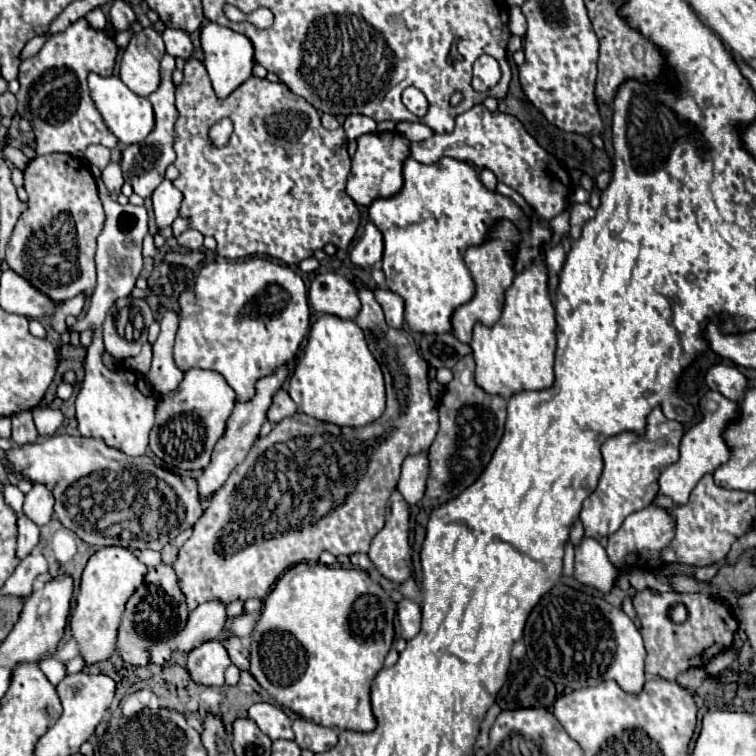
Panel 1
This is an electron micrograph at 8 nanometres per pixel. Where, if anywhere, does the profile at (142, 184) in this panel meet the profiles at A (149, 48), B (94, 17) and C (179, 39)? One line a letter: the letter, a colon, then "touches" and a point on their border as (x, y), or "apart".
A: touches (159, 75)
B: apart
C: touches (170, 55)

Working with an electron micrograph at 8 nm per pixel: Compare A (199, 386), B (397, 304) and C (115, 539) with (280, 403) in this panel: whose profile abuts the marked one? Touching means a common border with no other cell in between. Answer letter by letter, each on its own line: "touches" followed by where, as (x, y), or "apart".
A: apart
B: apart
C: apart

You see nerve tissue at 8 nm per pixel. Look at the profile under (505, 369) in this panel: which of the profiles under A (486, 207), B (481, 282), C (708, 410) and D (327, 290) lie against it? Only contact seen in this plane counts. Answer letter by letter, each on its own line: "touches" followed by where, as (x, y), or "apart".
A: touches (531, 264)
B: touches (501, 312)
C: apart
D: apart

